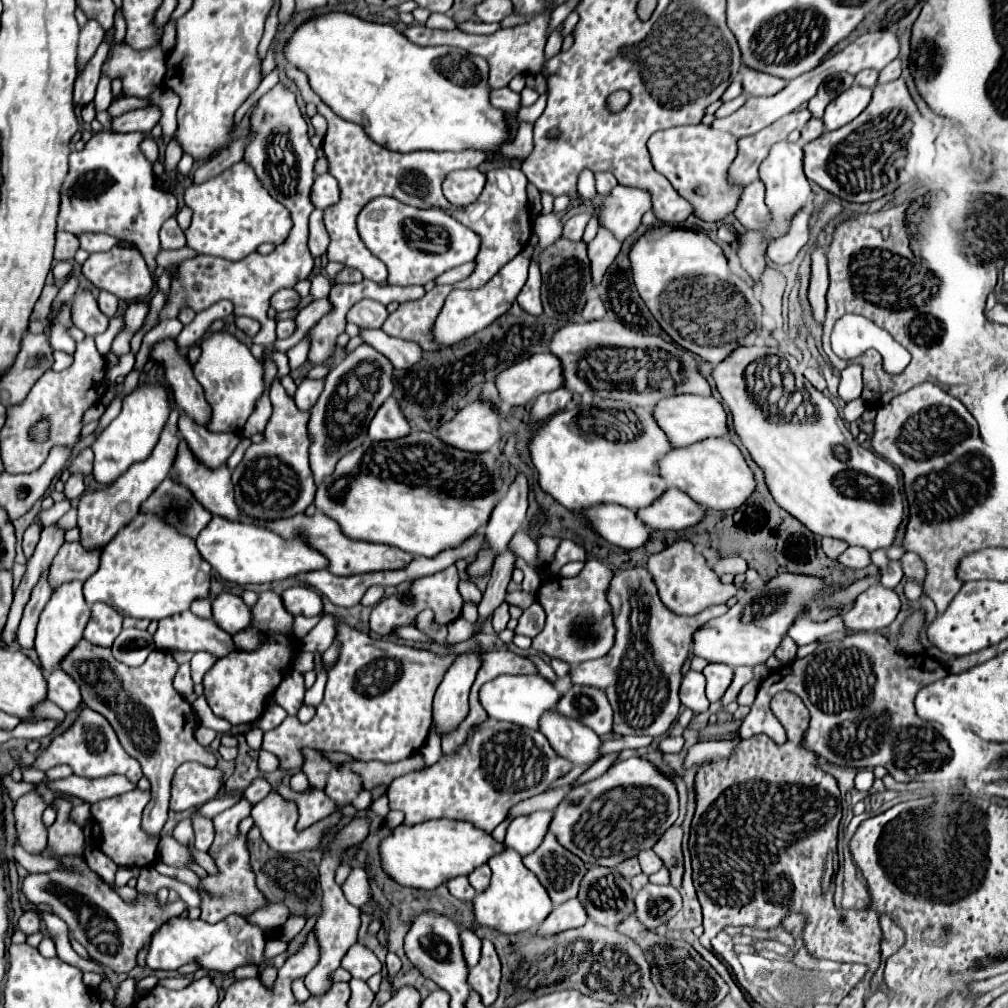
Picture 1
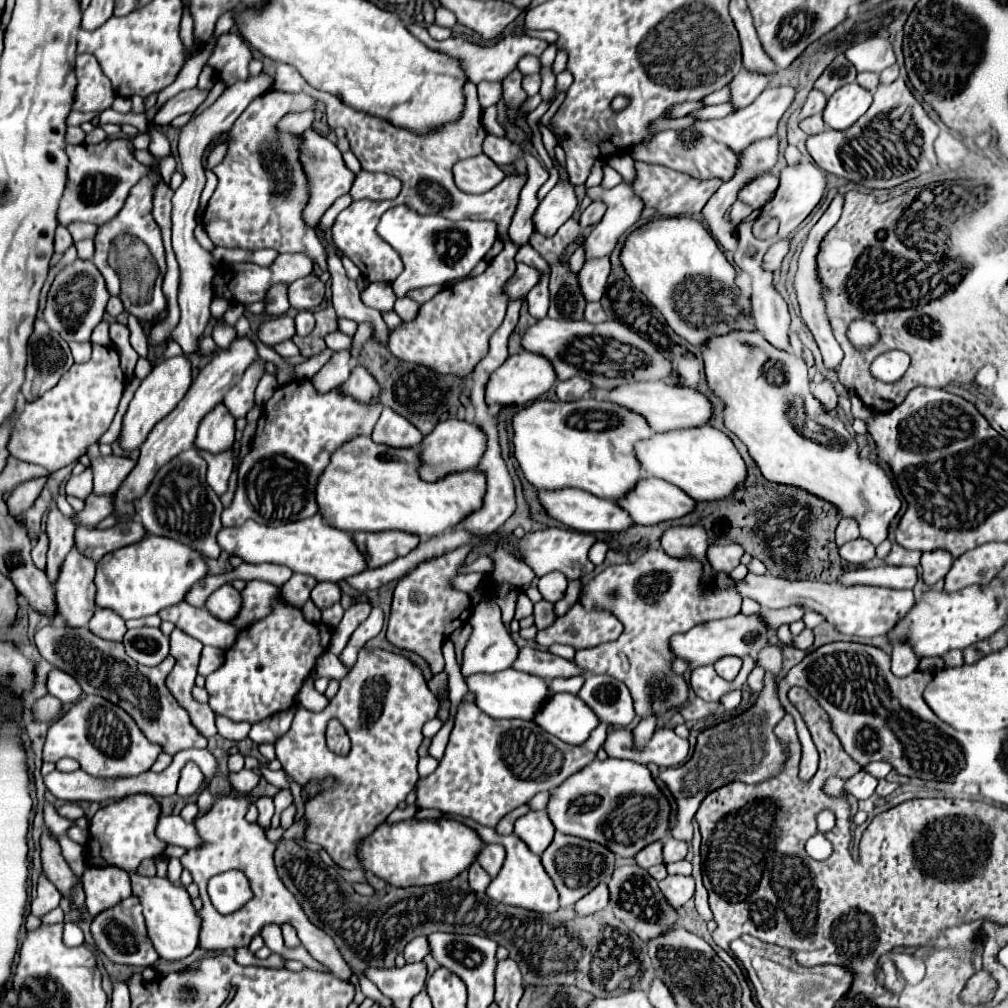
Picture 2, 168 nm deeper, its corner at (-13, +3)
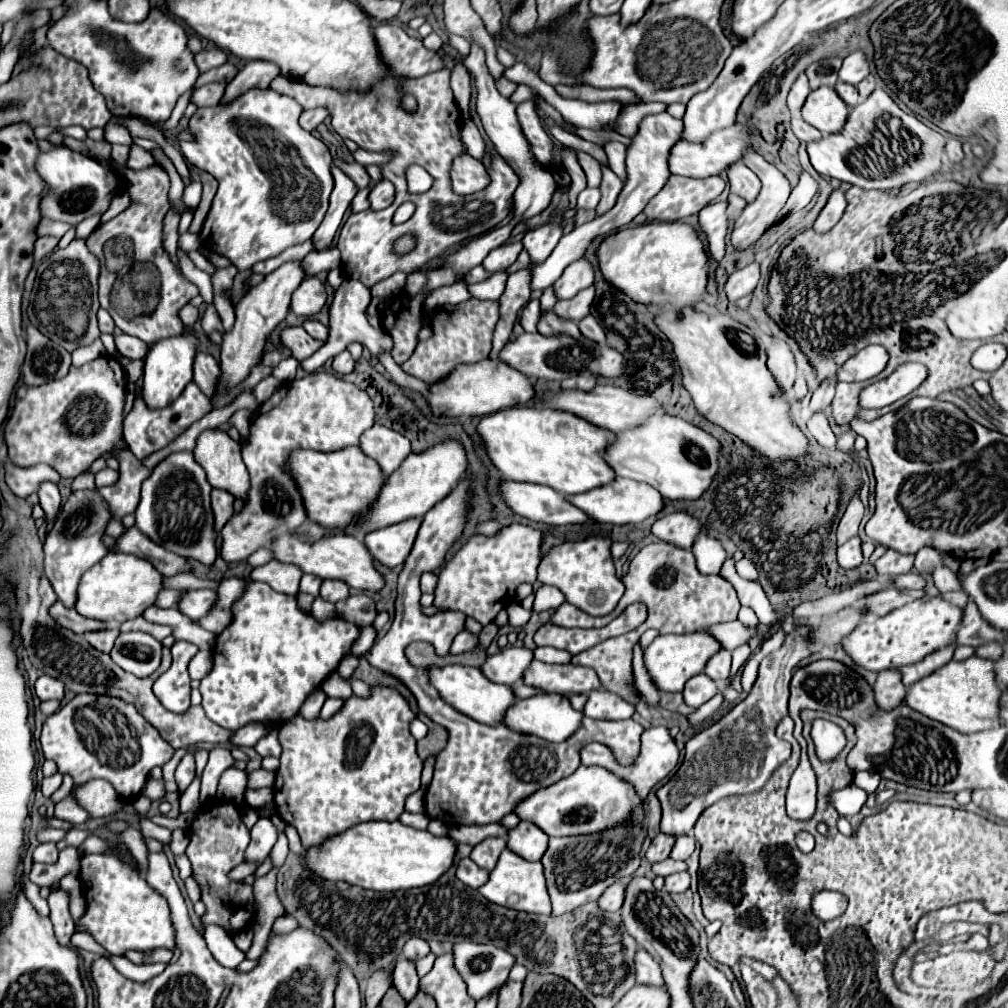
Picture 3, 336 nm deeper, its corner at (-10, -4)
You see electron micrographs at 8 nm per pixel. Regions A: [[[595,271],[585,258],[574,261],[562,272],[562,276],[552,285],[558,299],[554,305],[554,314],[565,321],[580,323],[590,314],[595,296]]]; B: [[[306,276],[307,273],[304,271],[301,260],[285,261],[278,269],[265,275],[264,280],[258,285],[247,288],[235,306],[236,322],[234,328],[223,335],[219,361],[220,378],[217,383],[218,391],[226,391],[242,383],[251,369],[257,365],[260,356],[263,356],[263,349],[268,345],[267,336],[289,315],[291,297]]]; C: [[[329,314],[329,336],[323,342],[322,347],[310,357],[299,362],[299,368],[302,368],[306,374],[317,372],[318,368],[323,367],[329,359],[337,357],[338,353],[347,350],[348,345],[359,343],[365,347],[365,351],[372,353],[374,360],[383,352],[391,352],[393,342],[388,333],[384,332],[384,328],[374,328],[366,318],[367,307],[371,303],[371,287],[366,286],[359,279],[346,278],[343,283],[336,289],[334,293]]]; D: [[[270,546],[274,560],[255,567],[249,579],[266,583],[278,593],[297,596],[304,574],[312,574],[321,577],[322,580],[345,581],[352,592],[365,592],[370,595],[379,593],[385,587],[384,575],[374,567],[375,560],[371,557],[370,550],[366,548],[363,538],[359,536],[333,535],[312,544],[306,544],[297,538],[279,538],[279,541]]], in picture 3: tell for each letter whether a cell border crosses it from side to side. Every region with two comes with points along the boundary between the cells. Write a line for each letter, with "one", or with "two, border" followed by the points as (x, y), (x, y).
A: two, border (592, 286), (583, 288), (573, 297), (558, 300)
B: one
C: one
D: two, border (274, 559), (295, 564), (305, 573)

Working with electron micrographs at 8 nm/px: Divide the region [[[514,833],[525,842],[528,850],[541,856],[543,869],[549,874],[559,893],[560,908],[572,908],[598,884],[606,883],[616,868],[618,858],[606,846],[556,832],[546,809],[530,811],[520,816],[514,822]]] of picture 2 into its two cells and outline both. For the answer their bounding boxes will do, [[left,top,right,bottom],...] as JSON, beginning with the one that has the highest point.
[[514,810,556,855],[541,832,618,908]]

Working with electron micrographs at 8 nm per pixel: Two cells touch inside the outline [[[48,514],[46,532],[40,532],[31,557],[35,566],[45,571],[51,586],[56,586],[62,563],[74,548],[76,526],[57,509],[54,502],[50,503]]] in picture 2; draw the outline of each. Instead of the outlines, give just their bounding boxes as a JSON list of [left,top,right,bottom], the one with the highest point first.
[[45,503,76,586],[31,531,49,570]]

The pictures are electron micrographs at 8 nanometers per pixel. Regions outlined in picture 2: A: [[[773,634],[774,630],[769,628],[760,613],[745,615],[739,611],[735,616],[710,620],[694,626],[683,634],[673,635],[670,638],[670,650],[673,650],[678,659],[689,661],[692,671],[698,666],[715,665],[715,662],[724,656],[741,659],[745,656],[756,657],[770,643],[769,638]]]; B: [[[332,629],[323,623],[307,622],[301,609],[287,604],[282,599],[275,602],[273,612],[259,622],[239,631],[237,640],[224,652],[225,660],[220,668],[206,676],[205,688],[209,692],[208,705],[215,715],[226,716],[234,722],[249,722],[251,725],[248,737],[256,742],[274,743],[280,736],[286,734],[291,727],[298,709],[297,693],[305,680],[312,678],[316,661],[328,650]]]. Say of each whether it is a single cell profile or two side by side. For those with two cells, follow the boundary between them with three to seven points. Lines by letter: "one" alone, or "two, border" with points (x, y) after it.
A: one
B: two, border (296, 703), (274, 713), (252, 725)

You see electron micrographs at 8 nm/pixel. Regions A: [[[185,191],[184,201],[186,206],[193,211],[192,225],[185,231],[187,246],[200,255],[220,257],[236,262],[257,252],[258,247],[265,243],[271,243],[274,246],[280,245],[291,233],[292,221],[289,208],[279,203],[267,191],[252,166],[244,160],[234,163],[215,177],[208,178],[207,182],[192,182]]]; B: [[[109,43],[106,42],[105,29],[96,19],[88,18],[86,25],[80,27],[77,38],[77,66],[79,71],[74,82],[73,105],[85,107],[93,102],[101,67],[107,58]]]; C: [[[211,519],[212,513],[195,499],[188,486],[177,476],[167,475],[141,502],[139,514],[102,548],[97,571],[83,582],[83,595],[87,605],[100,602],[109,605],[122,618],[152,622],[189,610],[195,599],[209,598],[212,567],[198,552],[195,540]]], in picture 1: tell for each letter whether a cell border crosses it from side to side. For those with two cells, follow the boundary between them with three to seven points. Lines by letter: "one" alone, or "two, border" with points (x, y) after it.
A: one
B: two, border (105, 41), (98, 46), (94, 54), (79, 70)
C: two, border (139, 514), (148, 513), (155, 515), (181, 535), (194, 540)

